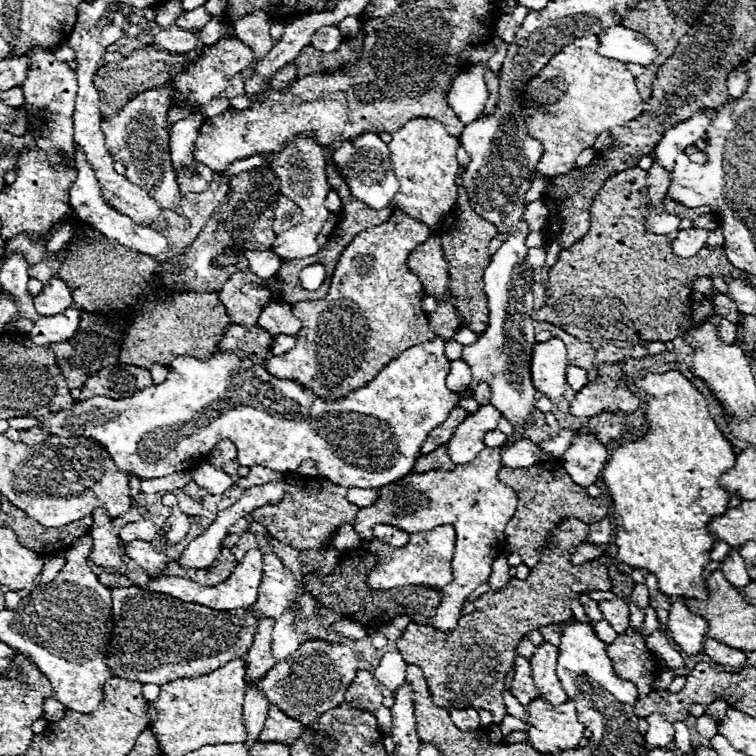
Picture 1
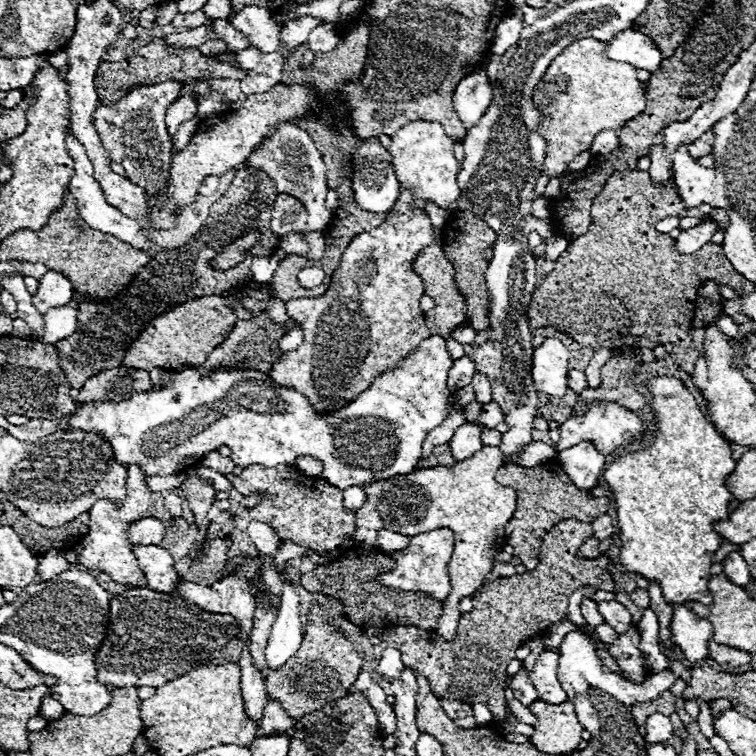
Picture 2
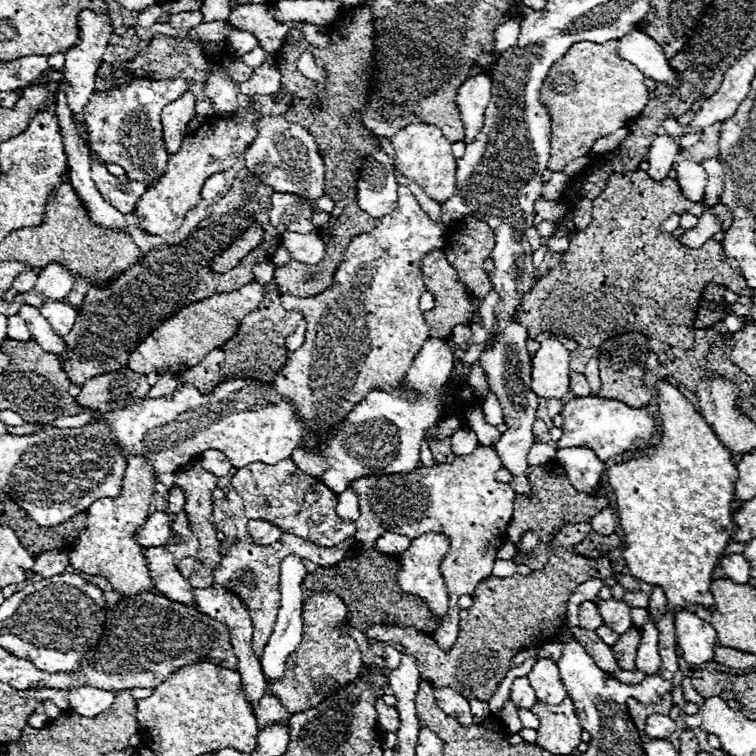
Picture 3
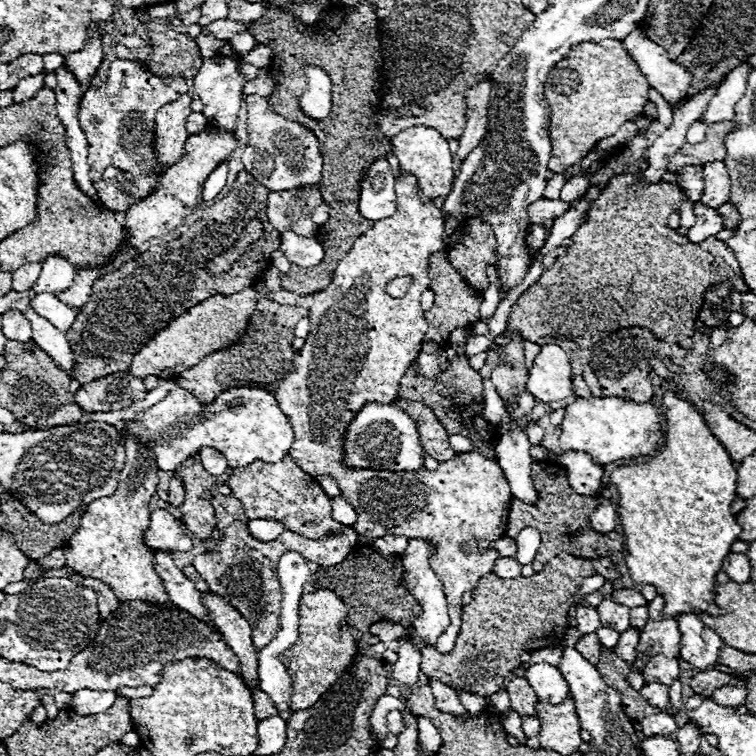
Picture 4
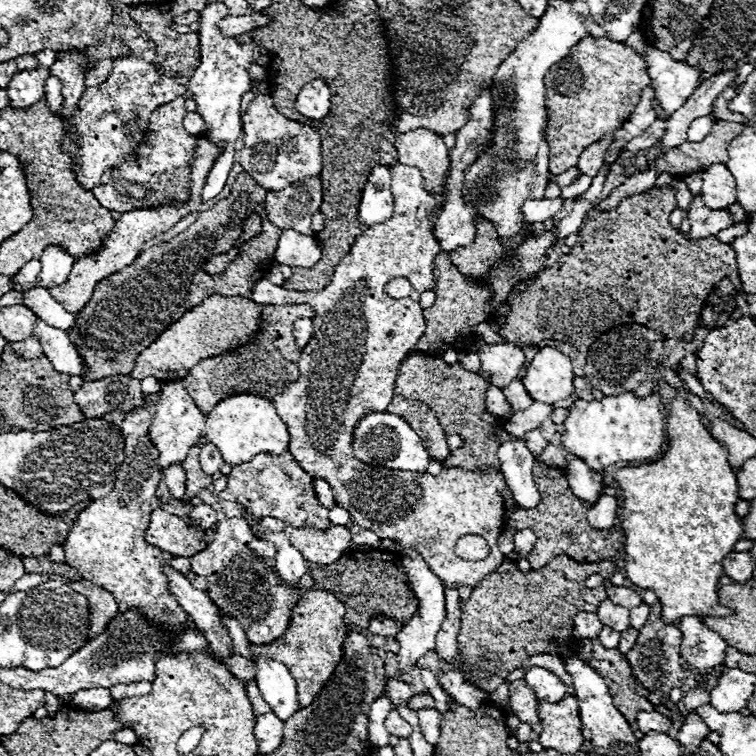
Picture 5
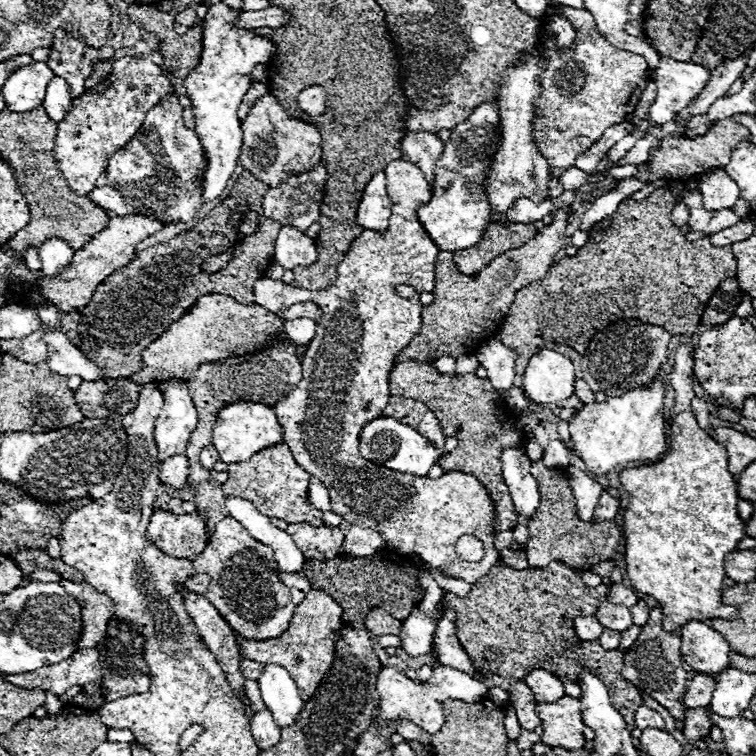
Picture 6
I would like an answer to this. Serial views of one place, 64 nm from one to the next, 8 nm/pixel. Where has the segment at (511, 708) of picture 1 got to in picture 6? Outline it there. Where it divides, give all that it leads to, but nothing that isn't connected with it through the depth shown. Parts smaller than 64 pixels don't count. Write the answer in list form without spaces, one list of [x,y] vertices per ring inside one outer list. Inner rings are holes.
[[[540,726],[536,730],[522,730],[518,740],[516,740],[518,750],[530,750],[534,744],[540,742],[540,736],[542,736],[542,728]]]

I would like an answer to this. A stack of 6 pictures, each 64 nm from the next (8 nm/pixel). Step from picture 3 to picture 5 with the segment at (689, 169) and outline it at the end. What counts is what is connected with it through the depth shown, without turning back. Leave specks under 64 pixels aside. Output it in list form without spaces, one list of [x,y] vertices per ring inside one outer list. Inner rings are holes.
[[[692,172],[692,174],[688,174],[688,176],[684,178],[684,182],[686,182],[688,190],[690,190],[694,196],[701,193],[702,174],[702,172]]]

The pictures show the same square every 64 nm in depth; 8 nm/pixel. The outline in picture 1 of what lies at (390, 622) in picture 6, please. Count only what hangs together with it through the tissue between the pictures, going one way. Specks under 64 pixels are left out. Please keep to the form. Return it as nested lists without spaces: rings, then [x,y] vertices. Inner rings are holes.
[[[568,518],[558,524],[548,534],[550,548],[554,552],[542,554],[538,566],[530,570],[526,580],[512,578],[498,594],[492,590],[474,600],[476,610],[460,618],[460,624],[454,632],[442,634],[430,626],[408,624],[408,628],[396,638],[398,652],[406,664],[418,666],[430,686],[434,702],[442,708],[488,708],[494,716],[494,724],[500,724],[508,714],[504,708],[504,690],[506,690],[506,672],[514,662],[516,646],[520,640],[542,626],[552,622],[572,618],[570,602],[572,596],[592,590],[612,590],[610,576],[606,570],[608,556],[574,566],[570,562],[570,548],[586,540],[588,524]]]

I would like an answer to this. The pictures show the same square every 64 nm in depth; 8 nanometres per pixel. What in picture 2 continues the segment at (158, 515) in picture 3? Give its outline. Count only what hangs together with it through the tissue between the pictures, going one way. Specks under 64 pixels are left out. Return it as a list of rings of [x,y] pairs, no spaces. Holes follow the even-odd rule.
[[[150,516],[134,522],[128,530],[128,540],[132,544],[160,544],[166,536],[166,528],[160,518]]]

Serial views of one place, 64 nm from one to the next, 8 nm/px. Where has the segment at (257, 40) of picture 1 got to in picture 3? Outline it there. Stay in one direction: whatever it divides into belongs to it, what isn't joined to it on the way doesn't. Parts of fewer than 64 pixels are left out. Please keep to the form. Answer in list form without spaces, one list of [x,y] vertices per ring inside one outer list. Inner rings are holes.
[[[238,4],[232,8],[228,22],[238,30],[254,34],[258,38],[258,44],[270,54],[280,48],[286,32],[290,30],[290,26],[278,22],[272,10],[264,4]]]

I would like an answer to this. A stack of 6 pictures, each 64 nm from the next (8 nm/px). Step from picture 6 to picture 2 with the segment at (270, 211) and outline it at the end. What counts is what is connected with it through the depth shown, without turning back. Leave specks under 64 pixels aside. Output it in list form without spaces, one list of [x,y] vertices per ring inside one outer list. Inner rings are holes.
[[[278,194],[274,198],[274,208],[272,208],[272,232],[278,236],[294,232],[294,230],[304,230],[306,228],[306,208],[298,198],[288,196],[288,194]]]

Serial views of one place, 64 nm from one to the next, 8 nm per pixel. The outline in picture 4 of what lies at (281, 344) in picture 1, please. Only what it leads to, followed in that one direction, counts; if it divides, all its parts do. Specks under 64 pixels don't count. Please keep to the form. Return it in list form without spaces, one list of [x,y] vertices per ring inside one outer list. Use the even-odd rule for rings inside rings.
[[[302,318],[302,320],[296,324],[294,340],[292,340],[292,344],[294,344],[296,350],[300,350],[300,348],[304,346],[304,342],[306,342],[306,338],[308,338],[308,332],[310,332],[310,320],[308,320],[308,318]]]

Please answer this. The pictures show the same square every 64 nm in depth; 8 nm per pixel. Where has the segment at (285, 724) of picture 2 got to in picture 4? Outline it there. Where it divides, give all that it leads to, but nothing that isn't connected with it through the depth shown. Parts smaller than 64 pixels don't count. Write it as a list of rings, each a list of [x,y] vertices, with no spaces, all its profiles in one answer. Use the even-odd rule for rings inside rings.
[[[252,688],[252,700],[254,700],[254,714],[256,714],[258,720],[278,714],[278,710],[276,710],[276,706],[270,702],[270,698],[268,698],[264,692],[260,692],[258,688]]]

